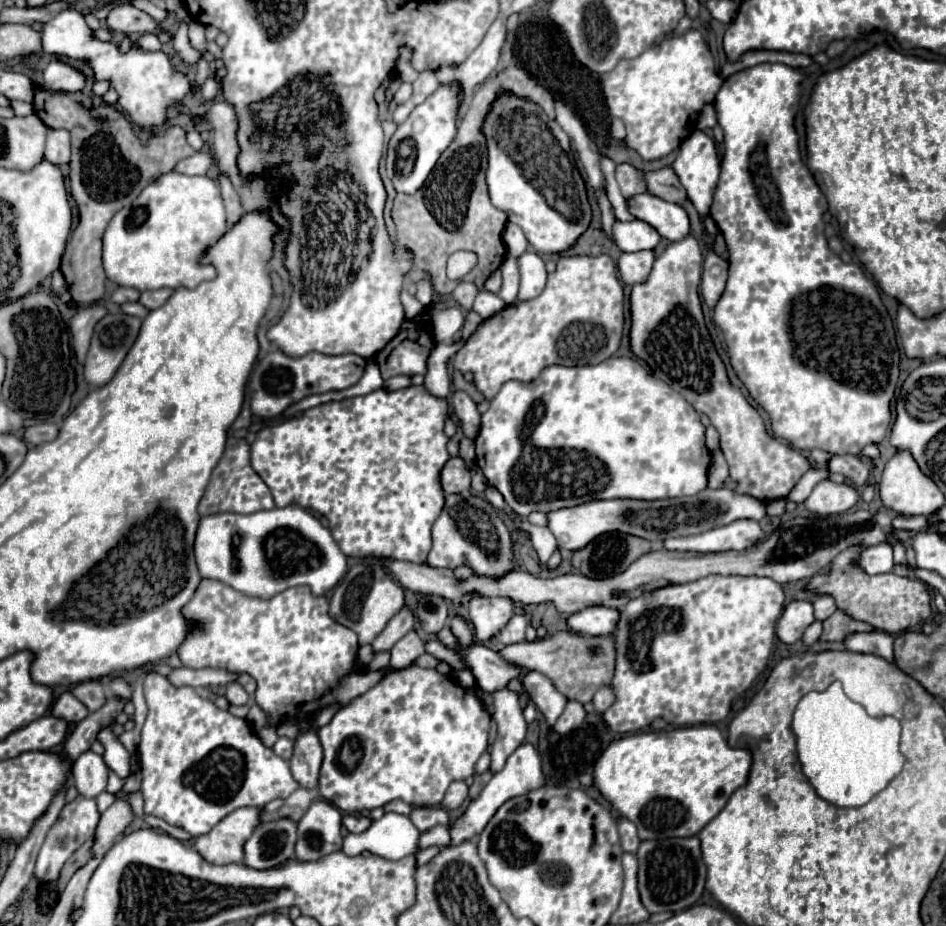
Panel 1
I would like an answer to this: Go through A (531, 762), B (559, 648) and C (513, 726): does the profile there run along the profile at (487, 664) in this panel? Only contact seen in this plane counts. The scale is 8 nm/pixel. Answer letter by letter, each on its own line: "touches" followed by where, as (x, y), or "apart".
A: apart
B: touches (508, 661)
C: touches (500, 689)

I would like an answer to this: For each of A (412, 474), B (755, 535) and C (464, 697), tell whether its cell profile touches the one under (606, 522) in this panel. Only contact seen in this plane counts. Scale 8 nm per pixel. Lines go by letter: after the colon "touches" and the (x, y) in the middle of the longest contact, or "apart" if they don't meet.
A: apart
B: touches (711, 528)
C: apart

